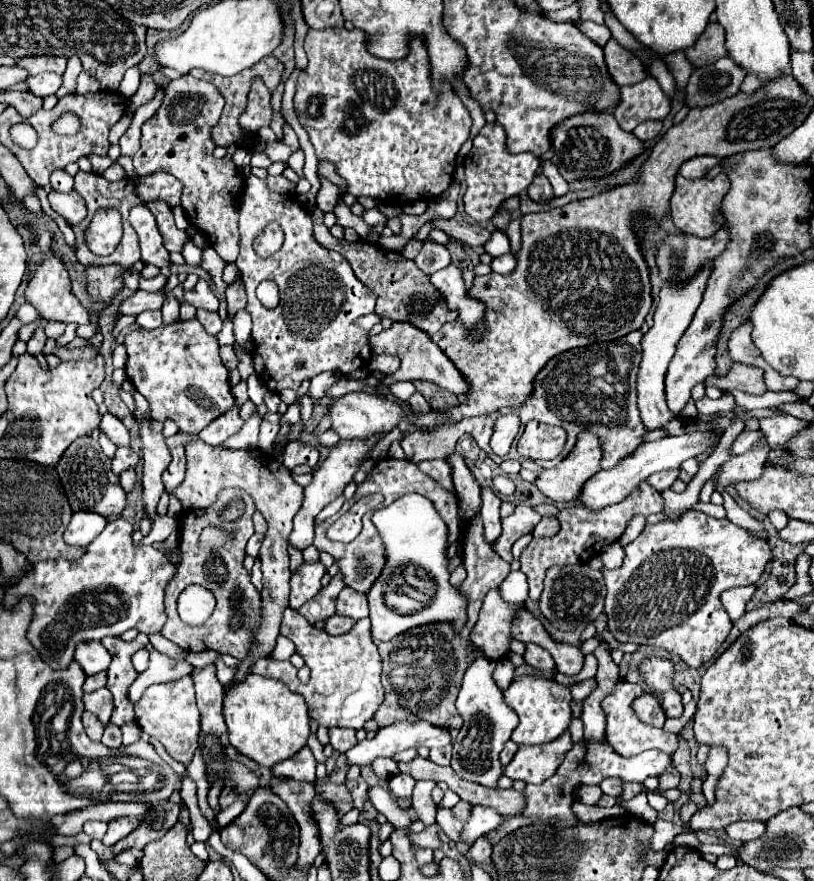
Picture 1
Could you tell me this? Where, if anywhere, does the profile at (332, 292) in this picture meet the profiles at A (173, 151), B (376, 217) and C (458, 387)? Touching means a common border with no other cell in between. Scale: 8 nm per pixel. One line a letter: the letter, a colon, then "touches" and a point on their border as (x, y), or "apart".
A: touches (239, 236)
B: apart
C: touches (370, 345)

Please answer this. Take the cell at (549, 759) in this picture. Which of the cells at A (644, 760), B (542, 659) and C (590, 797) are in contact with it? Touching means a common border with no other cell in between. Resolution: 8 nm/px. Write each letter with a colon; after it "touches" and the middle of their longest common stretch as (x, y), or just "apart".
A: touches (554, 771)
B: apart
C: apart

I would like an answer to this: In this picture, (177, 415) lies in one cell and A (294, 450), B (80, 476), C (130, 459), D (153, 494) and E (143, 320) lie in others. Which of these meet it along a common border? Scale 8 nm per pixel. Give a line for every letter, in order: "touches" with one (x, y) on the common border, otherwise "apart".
A: apart
B: apart
C: apart
D: touches (149, 406)
E: touches (150, 329)

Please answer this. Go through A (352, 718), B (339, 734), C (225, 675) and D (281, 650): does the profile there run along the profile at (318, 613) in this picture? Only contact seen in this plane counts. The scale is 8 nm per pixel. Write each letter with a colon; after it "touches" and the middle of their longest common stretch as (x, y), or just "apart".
A: touches (305, 618)
B: apart
C: apart
D: apart

